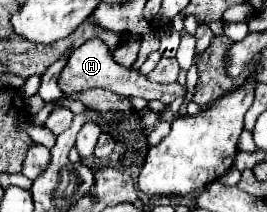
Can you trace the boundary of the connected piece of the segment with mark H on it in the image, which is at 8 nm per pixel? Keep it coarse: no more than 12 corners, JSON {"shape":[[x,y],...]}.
{"shape":[[98,38],[68,56],[64,96],[106,88],[167,106],[186,86],[151,82],[114,62]]}

